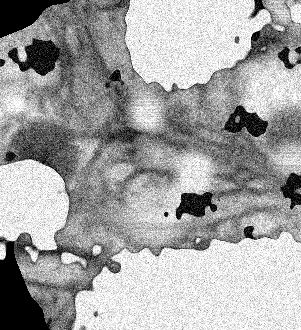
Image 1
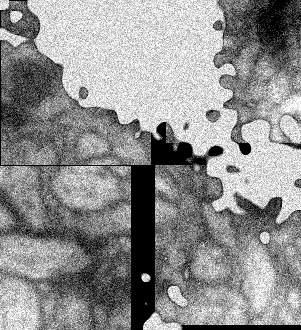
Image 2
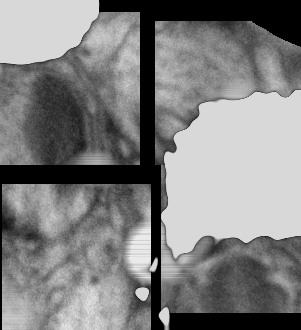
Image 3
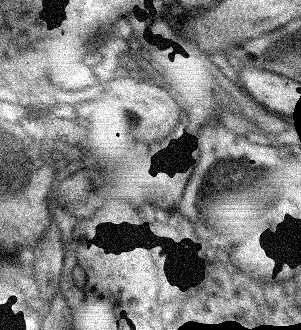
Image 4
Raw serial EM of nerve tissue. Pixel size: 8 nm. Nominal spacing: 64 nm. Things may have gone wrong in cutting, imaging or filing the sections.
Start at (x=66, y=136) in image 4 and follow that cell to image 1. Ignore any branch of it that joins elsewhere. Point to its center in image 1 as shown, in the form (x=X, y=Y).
(x=151, y=152)

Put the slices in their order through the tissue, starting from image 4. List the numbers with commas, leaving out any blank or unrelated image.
4, 3, 1, 2

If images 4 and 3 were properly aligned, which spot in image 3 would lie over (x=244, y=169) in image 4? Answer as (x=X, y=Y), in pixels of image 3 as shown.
(x=264, y=280)

